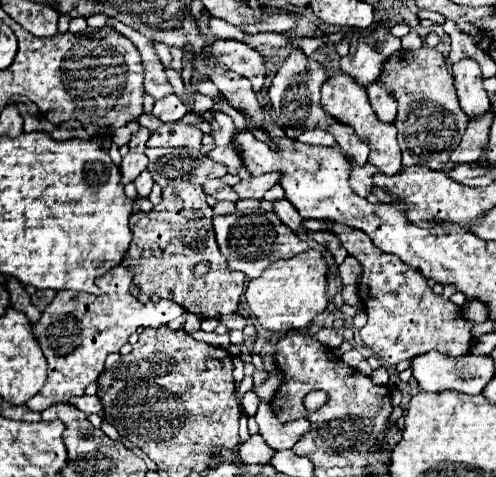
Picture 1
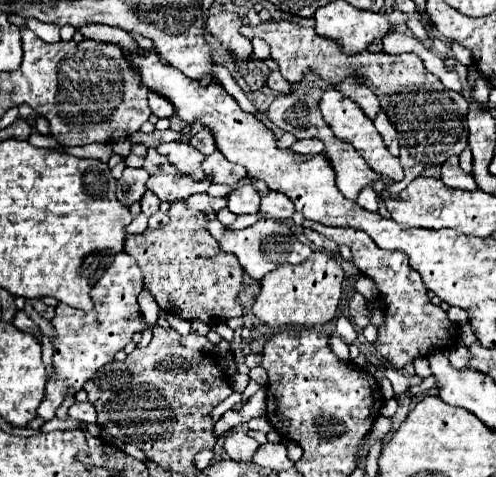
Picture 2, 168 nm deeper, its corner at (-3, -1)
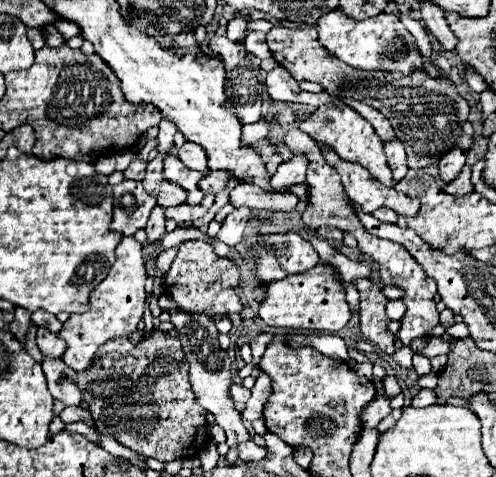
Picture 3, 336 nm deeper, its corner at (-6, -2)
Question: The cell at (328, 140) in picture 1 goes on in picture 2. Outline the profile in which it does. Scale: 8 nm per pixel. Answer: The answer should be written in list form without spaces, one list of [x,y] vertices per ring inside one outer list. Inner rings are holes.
[[[299,139],[291,151],[301,153],[301,155],[315,155],[315,153],[323,153],[323,141],[321,139]]]

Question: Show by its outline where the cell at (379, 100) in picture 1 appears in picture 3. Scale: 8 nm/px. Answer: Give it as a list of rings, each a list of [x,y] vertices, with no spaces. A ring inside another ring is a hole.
[[[392,140],[390,144],[384,144],[384,152],[388,156],[388,164],[390,164],[390,170],[392,170],[392,176],[394,176],[394,184],[400,182],[406,172],[408,172],[408,164],[406,164],[406,152],[402,148],[402,142],[400,140]]]

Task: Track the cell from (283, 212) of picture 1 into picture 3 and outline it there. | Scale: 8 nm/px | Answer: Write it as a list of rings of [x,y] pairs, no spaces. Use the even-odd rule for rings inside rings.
[[[238,184],[230,192],[230,202],[236,208],[246,206],[250,210],[292,212],[298,204],[298,196],[294,196],[292,192],[269,192],[252,184]]]

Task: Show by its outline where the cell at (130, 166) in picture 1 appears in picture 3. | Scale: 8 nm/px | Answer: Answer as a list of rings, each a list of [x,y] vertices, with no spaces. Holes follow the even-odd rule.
[[[124,180],[120,184],[114,186],[114,216],[110,222],[110,230],[112,232],[120,232],[122,236],[134,236],[140,228],[146,228],[148,216],[152,212],[152,208],[156,206],[154,196],[150,196],[140,182],[134,180]]]

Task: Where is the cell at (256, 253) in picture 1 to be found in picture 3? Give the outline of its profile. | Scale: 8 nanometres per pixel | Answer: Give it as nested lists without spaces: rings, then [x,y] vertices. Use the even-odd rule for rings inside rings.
[[[288,232],[284,236],[270,236],[274,252],[278,252],[278,262],[286,274],[300,274],[318,264],[318,252],[302,236]]]

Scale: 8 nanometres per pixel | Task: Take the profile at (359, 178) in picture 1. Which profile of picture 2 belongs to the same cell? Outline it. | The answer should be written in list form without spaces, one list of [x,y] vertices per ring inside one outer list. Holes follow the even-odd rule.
[[[365,185],[365,187],[363,187],[363,191],[359,191],[357,203],[359,203],[363,209],[377,211],[377,201],[379,201],[379,195],[373,191],[373,187],[371,187],[371,185]]]

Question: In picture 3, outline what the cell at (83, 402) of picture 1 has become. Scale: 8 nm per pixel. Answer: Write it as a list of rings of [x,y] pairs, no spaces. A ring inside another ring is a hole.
[[[66,406],[60,414],[60,420],[64,424],[70,424],[70,422],[90,422],[92,416],[88,410],[82,410],[80,406]]]

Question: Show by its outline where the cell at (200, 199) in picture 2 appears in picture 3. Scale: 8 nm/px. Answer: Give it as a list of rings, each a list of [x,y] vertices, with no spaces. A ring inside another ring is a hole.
[[[180,204],[176,208],[164,208],[166,218],[174,220],[174,222],[190,222],[196,220],[200,216],[204,216],[206,212],[202,212],[202,206],[190,206],[190,204]]]

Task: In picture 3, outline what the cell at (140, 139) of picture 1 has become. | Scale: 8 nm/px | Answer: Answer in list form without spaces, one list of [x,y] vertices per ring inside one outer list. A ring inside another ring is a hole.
[[[136,158],[136,160],[124,170],[124,176],[130,178],[130,180],[136,180],[136,182],[142,182],[144,170],[146,170],[146,162],[142,162],[140,158]]]

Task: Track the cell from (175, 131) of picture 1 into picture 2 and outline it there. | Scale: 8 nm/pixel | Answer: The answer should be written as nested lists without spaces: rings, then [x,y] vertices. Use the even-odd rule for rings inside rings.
[[[171,141],[171,143],[161,143],[157,147],[157,153],[161,155],[167,155],[167,159],[181,171],[181,173],[187,173],[195,179],[203,179],[203,159],[205,155],[199,153],[195,147],[191,147],[189,143],[185,141]]]

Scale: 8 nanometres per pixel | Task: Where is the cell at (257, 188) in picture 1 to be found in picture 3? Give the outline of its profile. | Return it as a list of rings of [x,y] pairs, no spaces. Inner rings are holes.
[[[236,208],[232,214],[228,214],[218,232],[218,240],[222,240],[228,246],[236,246],[242,238],[242,232],[244,232],[250,216],[252,216],[252,212],[248,208]]]

